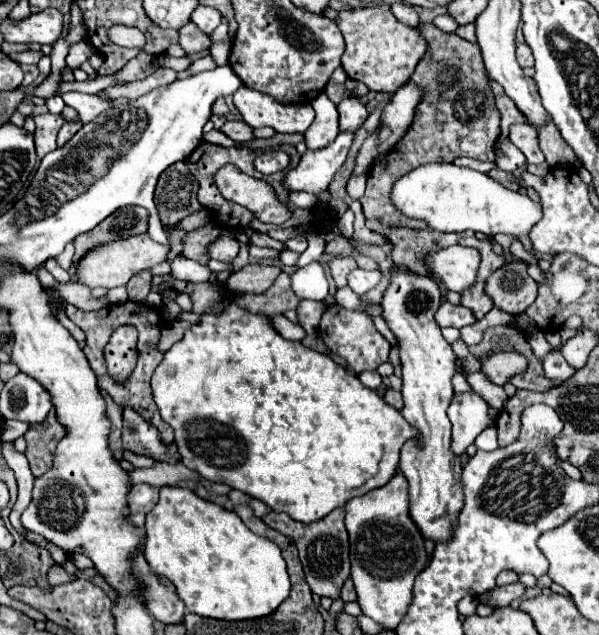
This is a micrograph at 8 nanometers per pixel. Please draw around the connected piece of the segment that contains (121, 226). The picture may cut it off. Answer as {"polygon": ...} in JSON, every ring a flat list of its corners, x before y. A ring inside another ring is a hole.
{"polygon":[[134,206,134,208,122,208,114,214,110,214,104,222,100,222,100,226,92,228,90,232,84,232,80,236,74,238,74,246,76,246,76,254,74,254,74,264,70,268,70,274,74,274,74,266,76,262,94,246,104,244,104,242,112,242,118,238,128,238,134,234,142,234,148,228,148,210]]}

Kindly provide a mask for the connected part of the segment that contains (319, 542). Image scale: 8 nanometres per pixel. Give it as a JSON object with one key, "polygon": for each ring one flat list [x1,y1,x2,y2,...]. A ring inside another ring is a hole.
{"polygon":[[344,508,334,510,332,514,324,516,320,522,312,522,312,524,294,522,294,518,288,518,288,514,278,514,278,512,270,512,268,516,264,516,264,522,296,542,306,572,306,580,312,592,318,596,338,598,344,580,350,576,350,558,348,558,350,550,348,550,348,536,344,528]]}

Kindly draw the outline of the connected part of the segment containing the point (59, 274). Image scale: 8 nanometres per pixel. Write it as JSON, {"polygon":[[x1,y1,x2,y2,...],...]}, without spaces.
{"polygon":[[48,260,44,266,46,266,46,270,48,270,48,272,58,280,58,282,62,282,62,284,70,282,70,274,68,274,64,268,60,268,54,260]]}

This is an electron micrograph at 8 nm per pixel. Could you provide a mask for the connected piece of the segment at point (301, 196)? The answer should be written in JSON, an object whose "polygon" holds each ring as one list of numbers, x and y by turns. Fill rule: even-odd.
{"polygon":[[290,192,288,202,290,202,292,206,296,206,296,208,310,210,310,208,316,204,316,196,314,196,314,194,308,194,308,192]]}

